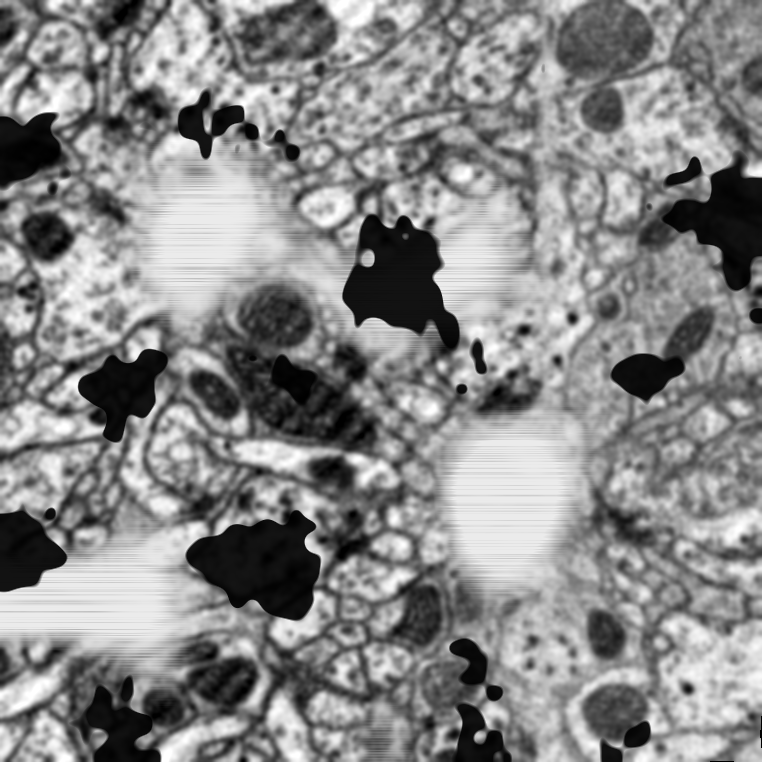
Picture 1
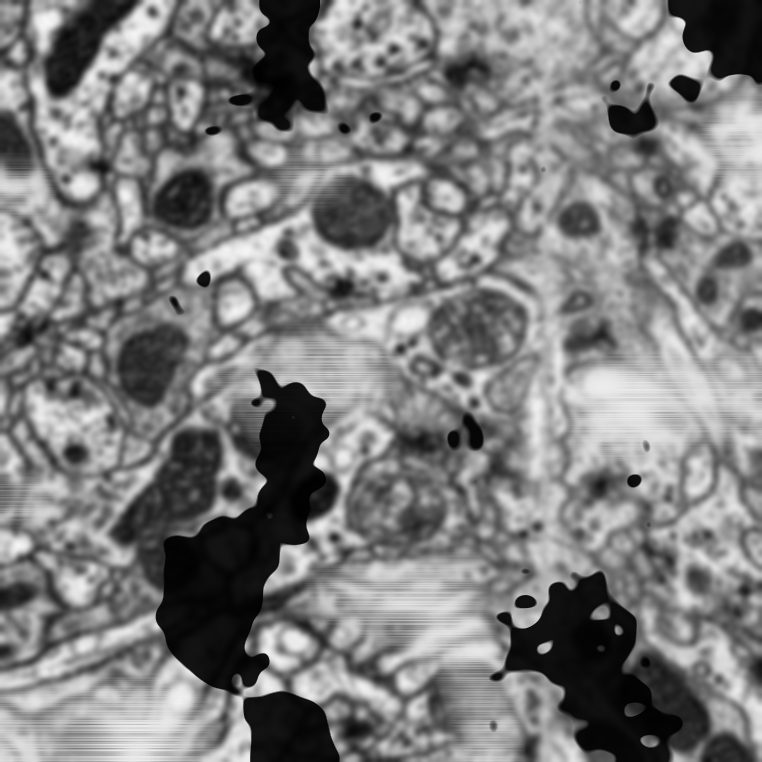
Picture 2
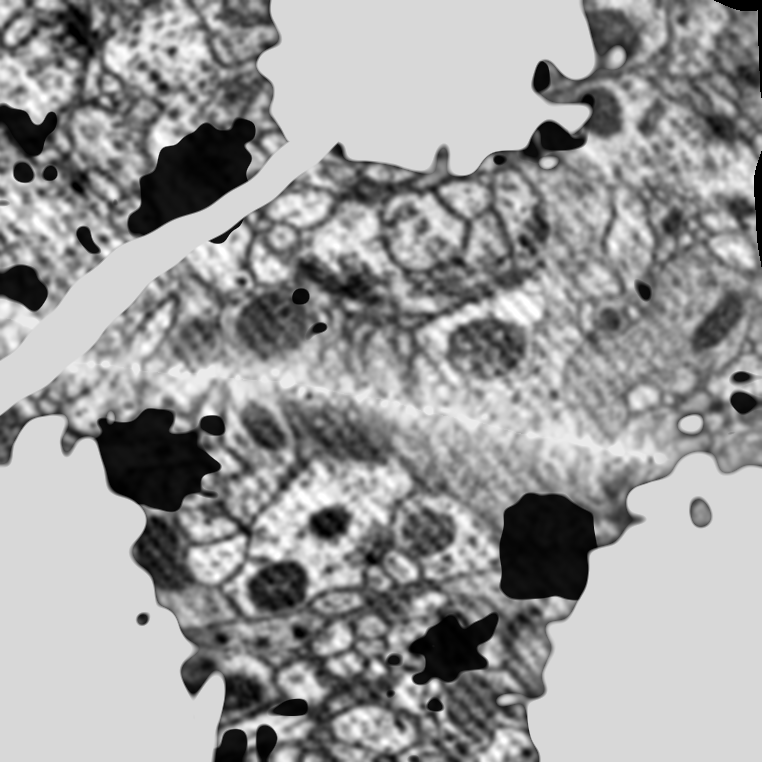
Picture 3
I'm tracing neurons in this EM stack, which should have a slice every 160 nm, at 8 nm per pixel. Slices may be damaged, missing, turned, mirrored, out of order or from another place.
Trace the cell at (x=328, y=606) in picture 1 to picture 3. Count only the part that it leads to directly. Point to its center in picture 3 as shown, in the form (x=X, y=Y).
(x=336, y=637)

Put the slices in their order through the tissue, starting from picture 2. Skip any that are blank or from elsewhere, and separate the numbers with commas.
2, 3, 1

